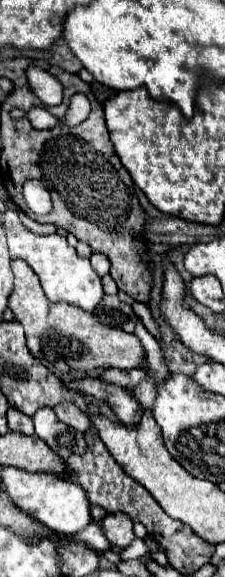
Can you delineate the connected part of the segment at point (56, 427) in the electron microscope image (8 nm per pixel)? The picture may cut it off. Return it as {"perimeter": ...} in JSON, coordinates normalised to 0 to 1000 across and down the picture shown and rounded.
{"perimeter":[[[187,705],[151,716],[160,754],[267,792],[302,795],[320,785],[364,785],[382,778],[373,754],[293,740],[258,730],[249,716],[222,705]]]}

